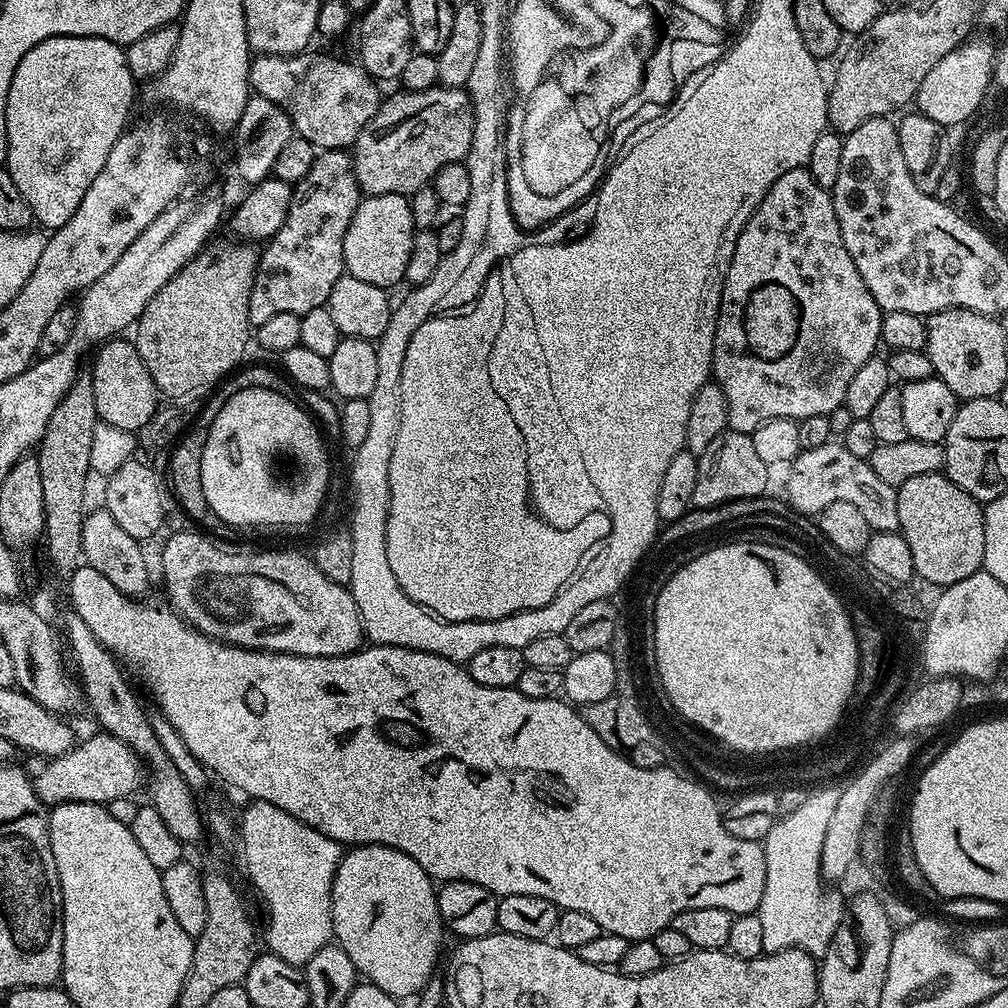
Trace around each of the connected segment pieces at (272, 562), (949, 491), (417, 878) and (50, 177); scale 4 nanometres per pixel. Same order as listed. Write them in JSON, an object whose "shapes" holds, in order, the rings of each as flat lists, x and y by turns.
{"shapes":[[[203,531,176,532,164,544,160,552,160,568,164,571,164,588,168,591,167,603,176,609,183,620,187,620,193,628,202,634,213,636,215,640,223,640,225,644,236,644,239,648,257,648,263,652,285,652,295,656,348,656,357,651,365,643,364,623,360,620,360,611,354,602,352,593,338,582,330,582,322,570,318,570,315,559,311,555,303,556,300,552,275,552,268,548,265,552,255,552,252,548,235,548,234,545,219,544,211,540]],[[943,471,930,474,918,474,918,478,910,478,896,488,898,502,898,522,900,535,906,538,906,546,910,546,910,554,914,554,914,570,919,579,928,584,947,586,969,578,984,567,984,508,981,501,975,500,966,490,962,490]],[[404,856,403,858,392,859,396,860,378,861,376,868,348,868,348,866,342,866,336,871,336,877,332,883,332,930,335,943,339,944,342,950,346,950,346,954,350,954,350,962,354,962,357,973,367,983,386,990,386,994,390,994,391,996,397,998,411,996,412,998,423,990,428,980,437,971,436,959,440,956,440,932,442,933,440,911,438,910,438,902,436,901,438,888,432,877,426,874,426,870,422,870,422,866,418,866,414,862,414,858]],[[51,36,38,42,38,46,31,48,26,58,18,62,18,70,14,70,14,78,10,82,10,94,6,98,6,134,8,135,6,167,10,178,14,178,22,198,26,198,32,211,33,221,41,229,55,230,66,226,66,222,74,218,74,210,78,210,86,190,90,190,90,182,94,182,94,178,98,178,98,170,106,166,106,158,110,158,110,150,114,150,114,142,118,142,118,138,129,127,128,115,131,114,132,103,136,100,136,88,138,88,138,82,130,74,130,66,126,66,124,48,97,36]]]}

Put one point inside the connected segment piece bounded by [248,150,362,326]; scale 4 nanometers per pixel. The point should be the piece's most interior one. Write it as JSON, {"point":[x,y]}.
{"point":[304,258]}

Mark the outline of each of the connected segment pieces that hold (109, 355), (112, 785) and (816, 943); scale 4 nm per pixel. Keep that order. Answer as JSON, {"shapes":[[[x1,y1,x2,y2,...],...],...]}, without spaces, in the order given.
{"shapes":[[[128,338,105,340,95,349,96,361,90,367,93,380,94,405,99,419,110,426,118,426,127,432,144,430,158,409,158,393,150,370,142,362,135,343]],[[107,734,92,736,89,740,73,743,72,749,61,756,51,757,40,773,35,773,34,783,38,798,45,806,86,802,107,806,114,798,126,798,141,791,146,768,139,756,126,742]],[[820,786,815,790,809,791,806,802,803,803,798,810,795,810,789,816,780,816,777,819,776,825,770,829,767,836,764,837,762,843,764,845,764,857,766,858,766,886,764,887,764,893,762,894,762,902,758,909,758,915,762,922,762,946,765,953,769,952,781,952,784,948,803,948,804,951,812,955,813,958,823,957,824,953,828,949,828,944,831,942,832,937,835,935,838,928,841,927,842,921,840,921,840,904,836,900,828,901,828,896,824,893,825,881,822,879,822,865,820,862,820,855,822,854,822,842,826,838,826,826,830,826,830,818,834,814,835,808,838,806,838,798,840,797,840,788,834,786,834,788,822,788,826,786]]]}

